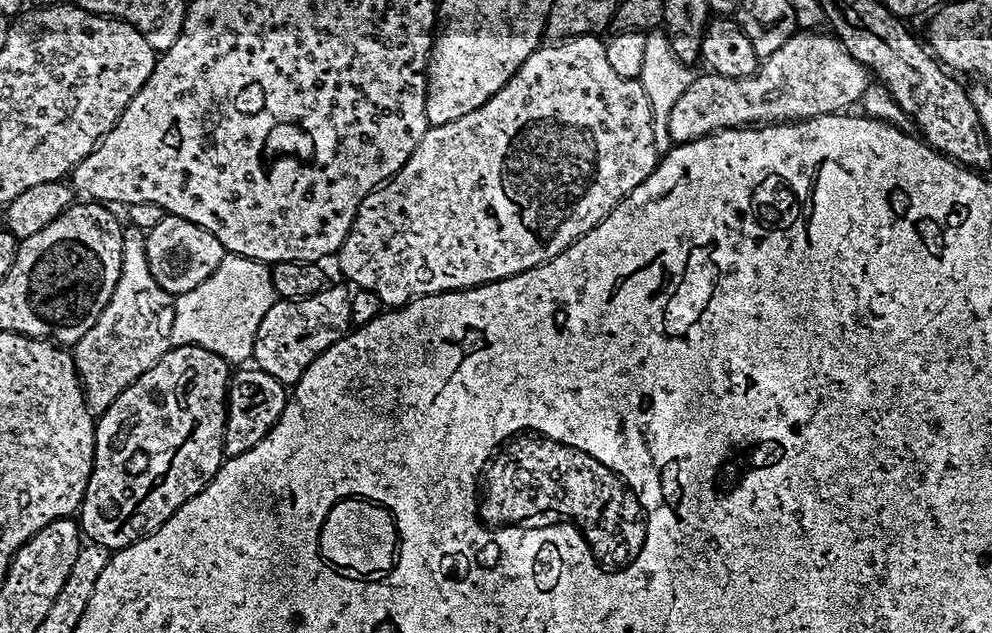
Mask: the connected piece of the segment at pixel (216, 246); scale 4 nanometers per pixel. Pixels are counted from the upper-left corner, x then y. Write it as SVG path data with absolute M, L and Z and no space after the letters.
M165 214L155 226L147 229L146 247L148 262L152 265L152 273L156 275L160 288L174 298L206 282L206 278L210 278L214 270L218 270L226 255L222 242L218 242L218 238L210 234L210 230L171 214Z

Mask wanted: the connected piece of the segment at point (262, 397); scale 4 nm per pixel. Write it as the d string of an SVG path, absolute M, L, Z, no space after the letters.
M255 366L233 371L228 381L228 417L224 427L224 455L237 456L250 450L280 421L282 410L288 404L289 389L278 378Z

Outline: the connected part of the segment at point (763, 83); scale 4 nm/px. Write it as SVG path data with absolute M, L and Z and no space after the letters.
M800 30L791 36L774 54L759 65L753 76L735 80L729 76L697 75L692 85L678 98L674 110L670 110L668 133L673 145L688 144L714 132L725 132L728 128L746 128L767 124L791 124L801 120L813 120L819 116L835 116L843 113L851 104L856 104L868 88L870 73L851 57L832 34L823 36L820 30Z

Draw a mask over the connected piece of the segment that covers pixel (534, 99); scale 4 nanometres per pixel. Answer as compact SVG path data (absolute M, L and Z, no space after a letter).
M599 35L577 36L570 40L552 42L541 46L526 58L526 62L508 79L506 86L498 90L478 110L458 118L454 122L429 127L428 133L418 142L414 154L380 187L375 188L358 206L352 229L340 247L340 272L349 285L373 292L384 306L403 306L420 300L423 296L435 296L437 292L458 292L461 288L476 288L495 280L505 280L519 272L537 268L553 260L575 242L578 237L597 228L612 213L617 203L628 196L656 168L658 153L654 146L650 102L639 79L623 80L614 74L610 58L606 58L606 44Z

